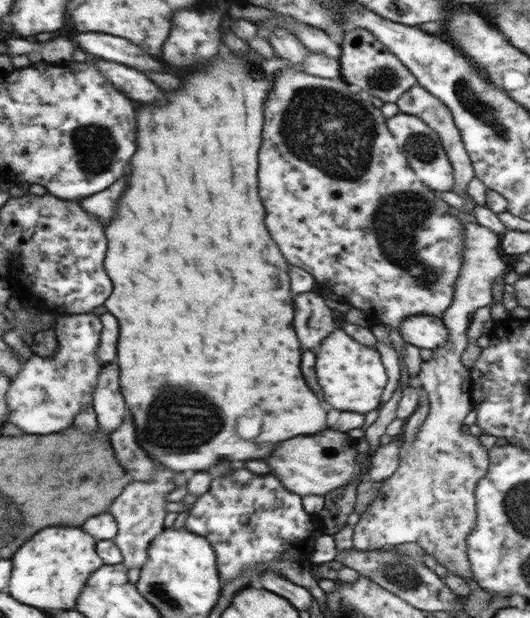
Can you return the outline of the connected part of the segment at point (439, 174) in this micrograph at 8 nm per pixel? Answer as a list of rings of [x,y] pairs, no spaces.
[[[409,113],[395,114],[386,119],[387,128],[395,138],[395,145],[401,154],[405,155],[407,165],[411,167],[413,173],[425,186],[434,191],[451,191],[454,189],[454,173],[446,151],[442,148],[442,143],[438,139],[438,134],[434,132],[419,117]]]

